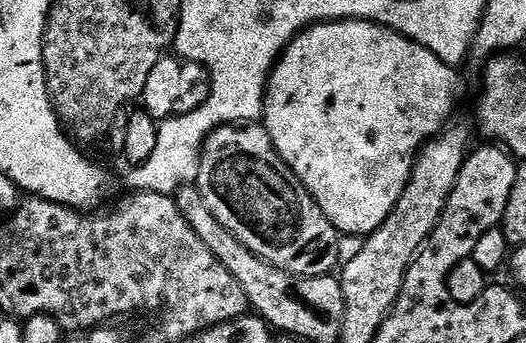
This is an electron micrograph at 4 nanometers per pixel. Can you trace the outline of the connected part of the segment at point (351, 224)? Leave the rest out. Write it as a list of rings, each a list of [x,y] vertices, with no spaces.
[[[341,19],[316,23],[302,31],[287,44],[286,51],[279,57],[267,81],[267,93],[263,104],[262,122],[277,153],[297,173],[297,177],[309,189],[317,205],[329,217],[331,224],[344,236],[360,235],[366,237],[382,225],[397,205],[401,193],[411,178],[411,169],[416,155],[424,143],[435,138],[444,130],[447,118],[455,107],[455,94],[459,91],[459,79],[455,76],[456,68],[450,63],[443,63],[428,47],[407,39],[399,31],[392,31],[380,23],[368,23],[365,19]]]

